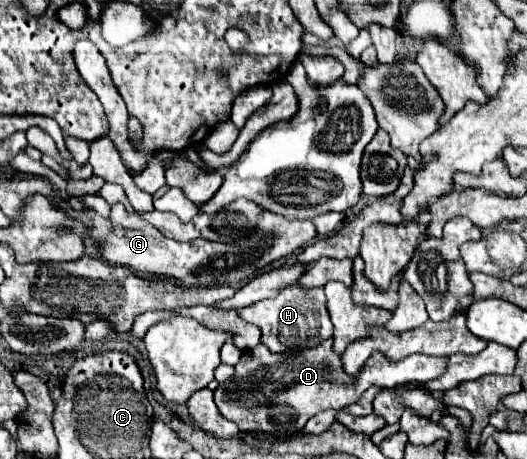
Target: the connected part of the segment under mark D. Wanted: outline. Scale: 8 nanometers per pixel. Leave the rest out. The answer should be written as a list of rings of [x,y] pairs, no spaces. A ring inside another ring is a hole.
[[[331,340],[319,344],[317,348],[295,352],[291,356],[271,354],[263,344],[245,350],[235,366],[235,376],[219,384],[215,390],[215,404],[223,418],[235,422],[241,432],[263,430],[271,434],[293,434],[301,430],[309,418],[323,410],[341,410],[353,404],[369,386],[393,388],[405,382],[425,382],[441,376],[445,372],[445,360],[437,356],[407,356],[397,364],[385,360],[385,356],[371,356],[365,364],[365,372],[357,380],[349,380],[341,372],[341,358],[333,352]]]

